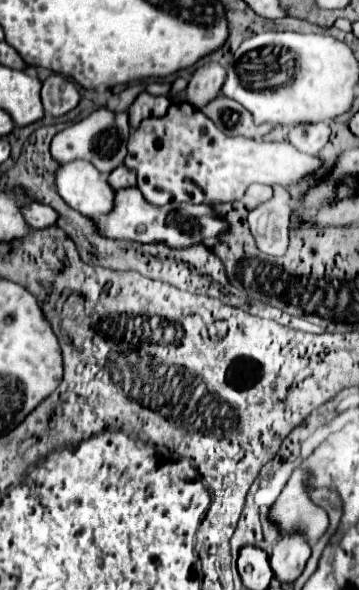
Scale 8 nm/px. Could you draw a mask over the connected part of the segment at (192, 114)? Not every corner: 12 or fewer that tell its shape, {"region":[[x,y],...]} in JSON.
{"region":[[196,106],[130,130],[124,166],[154,206],[290,186],[318,158],[228,136]]}

